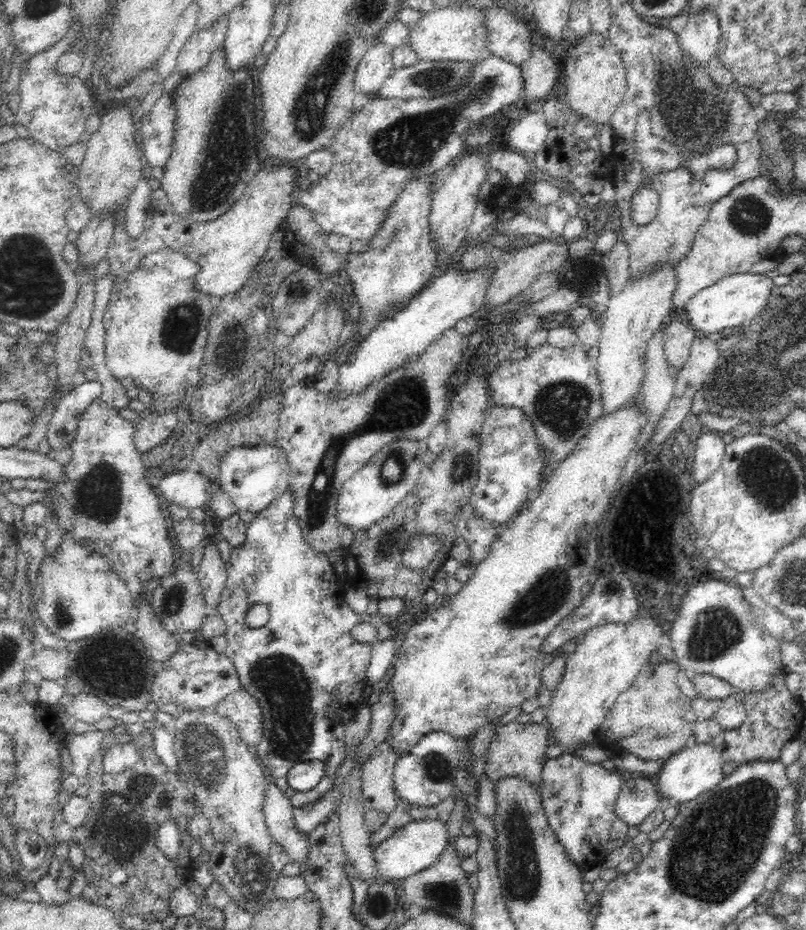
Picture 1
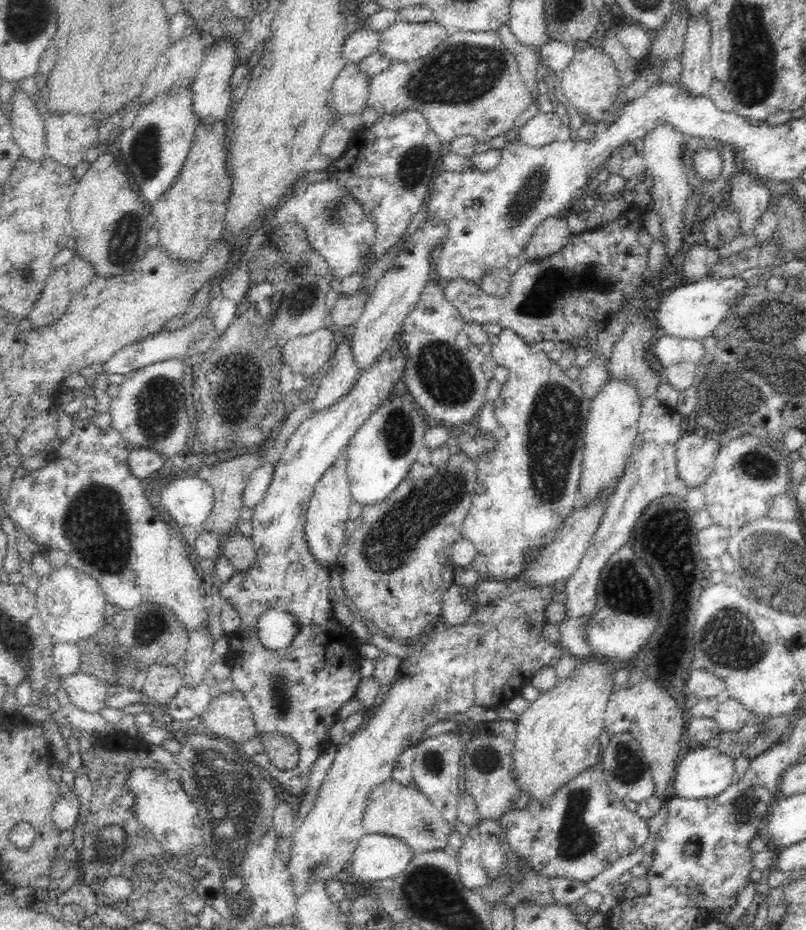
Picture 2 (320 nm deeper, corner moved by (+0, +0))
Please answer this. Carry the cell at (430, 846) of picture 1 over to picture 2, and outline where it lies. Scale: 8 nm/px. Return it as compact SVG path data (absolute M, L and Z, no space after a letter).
M366 833L354 849L352 862L352 876L359 882L359 887L370 883L377 883L385 878L396 878L406 870L408 863L415 853L403 840L386 835L369 835Z

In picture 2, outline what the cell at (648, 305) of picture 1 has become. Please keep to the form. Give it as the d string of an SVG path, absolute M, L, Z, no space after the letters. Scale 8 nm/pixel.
M609 377L591 399L591 409L586 421L585 449L579 481L577 504L586 506L596 501L605 491L614 491L625 474L628 458L637 440L640 397L633 380Z

